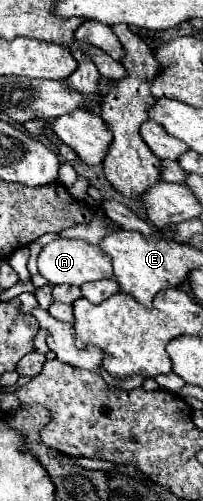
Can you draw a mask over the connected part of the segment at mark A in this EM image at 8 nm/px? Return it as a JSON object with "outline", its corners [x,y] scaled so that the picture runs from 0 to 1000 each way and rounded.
{"outline":[[[261,479],[232,487],[202,507],[192,507],[192,547],[232,555],[241,567],[350,567],[350,571],[399,571],[419,563],[458,559],[507,559],[557,551],[547,519],[517,503],[498,503],[488,491],[429,487],[409,479]]]}

